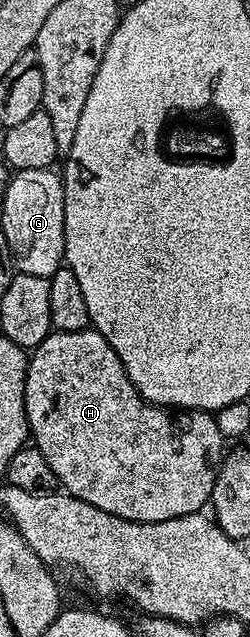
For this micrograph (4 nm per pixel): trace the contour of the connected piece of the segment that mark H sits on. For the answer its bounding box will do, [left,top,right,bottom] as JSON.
[23,327,225,523]

